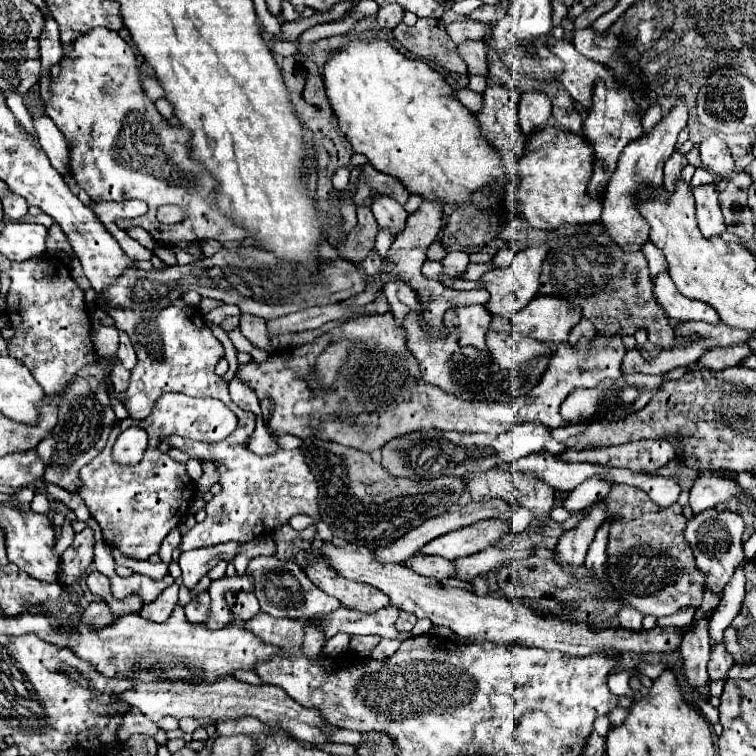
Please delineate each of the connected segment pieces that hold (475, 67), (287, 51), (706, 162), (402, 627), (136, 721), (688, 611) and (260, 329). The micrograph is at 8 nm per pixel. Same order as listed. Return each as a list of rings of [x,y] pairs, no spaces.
[[[468,41],[458,45],[458,53],[468,65],[470,75],[484,75],[488,77],[488,51],[484,41]]]
[[[276,41],[276,45],[272,47],[272,51],[274,51],[276,55],[282,55],[282,57],[288,57],[288,55],[300,53],[300,49],[298,49],[294,43],[284,43],[284,41]]]
[[[708,135],[708,137],[700,143],[698,151],[700,151],[702,165],[704,165],[706,169],[714,171],[720,179],[726,179],[726,177],[730,175],[734,161],[732,161],[732,155],[730,155],[726,143],[724,143],[718,135]]]
[[[400,613],[400,617],[398,617],[398,621],[396,621],[396,629],[398,631],[412,631],[412,627],[416,625],[416,617],[414,615],[410,615],[410,613]]]
[[[130,709],[128,715],[124,717],[124,725],[118,729],[118,739],[128,739],[134,733],[154,737],[158,733],[158,725],[150,721],[144,713],[138,713],[138,709]]]
[[[692,606],[683,607],[680,611],[676,613],[660,617],[657,619],[657,626],[662,628],[666,627],[686,627],[686,625],[690,625],[692,623],[692,619],[694,619],[694,615],[696,614],[697,608]]]
[[[248,313],[240,315],[240,331],[244,337],[248,337],[256,347],[264,349],[268,347],[268,335],[266,335],[266,321],[262,321],[260,317],[250,317]]]

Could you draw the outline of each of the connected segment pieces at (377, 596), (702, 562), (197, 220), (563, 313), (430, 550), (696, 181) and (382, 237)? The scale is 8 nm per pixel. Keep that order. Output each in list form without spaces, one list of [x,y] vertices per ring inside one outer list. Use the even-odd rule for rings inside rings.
[[[310,553],[310,567],[306,569],[306,575],[310,577],[310,581],[320,587],[324,593],[336,597],[342,607],[346,609],[356,609],[362,613],[376,613],[378,609],[386,609],[390,607],[390,597],[386,597],[382,591],[372,589],[370,585],[358,583],[358,581],[350,581],[340,577],[338,573],[334,573],[324,561],[316,561]]]
[[[706,509],[704,513],[694,515],[688,525],[686,525],[686,541],[690,543],[694,555],[696,555],[696,565],[702,569],[708,579],[706,587],[722,593],[726,583],[732,579],[736,565],[742,563],[744,553],[742,553],[742,533],[744,533],[744,521],[740,515],[730,513],[730,511],[716,511],[716,509]]]
[[[102,27],[102,29],[94,29],[94,31],[86,33],[84,37],[78,37],[76,43],[74,43],[74,51],[68,53],[66,57],[62,57],[58,77],[52,77],[50,73],[48,73],[48,77],[50,77],[50,91],[52,91],[50,101],[46,103],[46,101],[40,99],[40,81],[34,85],[34,91],[36,91],[36,93],[34,93],[34,99],[42,105],[42,113],[44,113],[46,117],[50,117],[50,119],[56,123],[56,127],[62,131],[64,139],[70,143],[70,147],[68,147],[68,159],[70,159],[70,169],[72,169],[72,175],[74,175],[76,183],[78,183],[78,185],[90,195],[90,199],[94,199],[94,201],[128,201],[128,199],[142,199],[142,201],[148,203],[148,213],[146,213],[144,217],[118,221],[118,225],[120,225],[122,229],[128,229],[128,227],[142,227],[142,229],[146,229],[146,231],[152,235],[152,239],[154,239],[156,243],[160,243],[160,245],[178,245],[178,243],[184,243],[184,241],[186,241],[186,243],[200,243],[202,239],[214,239],[214,241],[226,243],[226,241],[242,241],[242,239],[248,237],[248,233],[246,233],[240,225],[234,225],[234,221],[230,221],[230,217],[222,217],[222,213],[218,213],[218,209],[214,209],[214,199],[212,199],[212,195],[214,195],[214,189],[218,189],[218,181],[214,181],[214,177],[210,177],[210,175],[206,173],[206,167],[204,167],[204,165],[198,165],[198,161],[194,161],[194,159],[190,157],[190,133],[186,133],[182,127],[174,129],[174,127],[158,113],[154,101],[146,97],[146,93],[144,93],[144,89],[142,89],[142,81],[140,81],[140,71],[138,71],[136,55],[134,55],[134,51],[130,49],[130,45],[128,45],[118,33],[114,33],[114,31]],[[168,203],[178,205],[178,207],[182,207],[182,209],[186,211],[186,221],[184,221],[184,223],[180,223],[180,225],[162,225],[162,223],[156,219],[158,207],[168,205]]]
[[[538,295],[512,319],[512,325],[526,337],[556,345],[566,343],[570,329],[578,325],[580,319],[580,309],[570,309],[568,301]]]
[[[486,519],[474,525],[450,531],[446,535],[440,535],[438,539],[426,543],[416,555],[440,555],[444,559],[454,561],[454,559],[484,551],[486,547],[502,539],[506,533],[508,529],[504,519]]]
[[[697,168],[691,180],[692,188],[714,182],[713,175],[704,168]]]
[[[380,229],[380,233],[378,233],[378,237],[376,237],[376,245],[374,245],[374,249],[376,249],[376,253],[388,253],[388,249],[390,249],[390,245],[392,245],[392,241],[394,241],[394,235],[390,235],[388,231],[384,231],[384,229]]]

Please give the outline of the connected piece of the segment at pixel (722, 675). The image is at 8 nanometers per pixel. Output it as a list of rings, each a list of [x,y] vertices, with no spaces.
[[[716,643],[710,647],[712,653],[710,653],[710,679],[712,681],[718,681],[718,679],[726,679],[726,671],[734,665],[734,659],[732,655],[724,649],[722,643]]]

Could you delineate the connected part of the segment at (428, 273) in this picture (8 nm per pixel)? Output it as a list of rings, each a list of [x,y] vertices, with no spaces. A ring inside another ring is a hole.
[[[426,261],[422,265],[422,275],[428,279],[438,279],[442,277],[442,263],[440,261]]]

